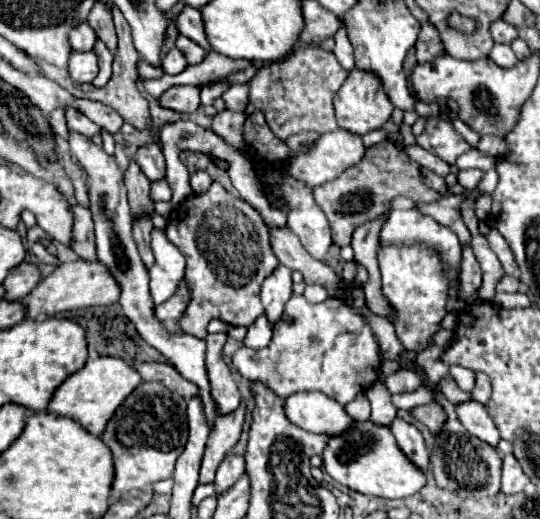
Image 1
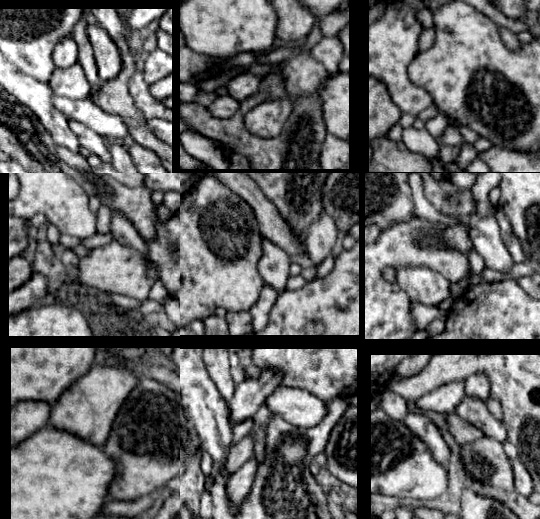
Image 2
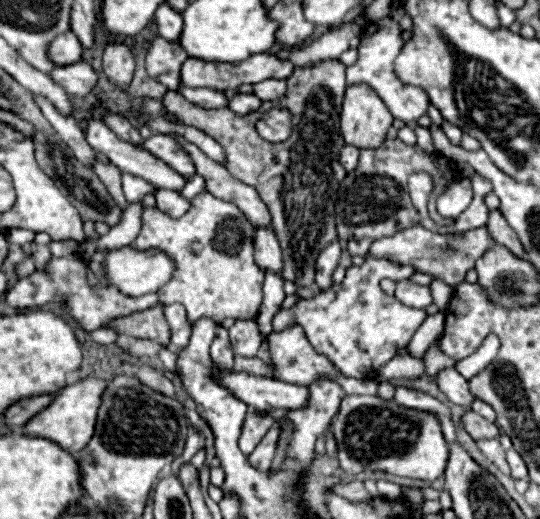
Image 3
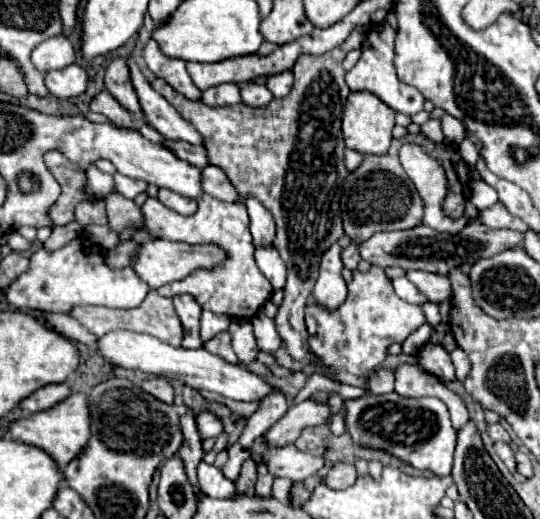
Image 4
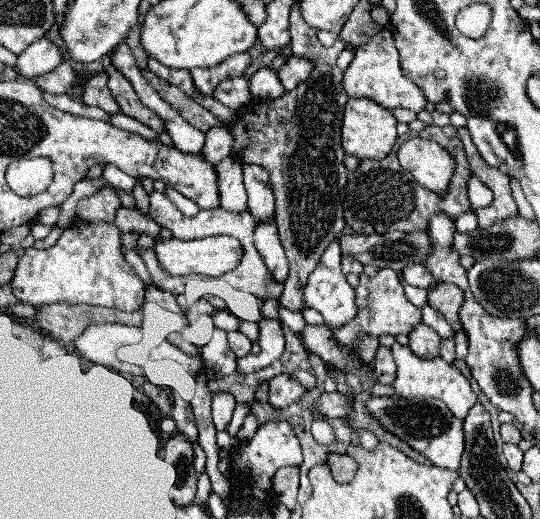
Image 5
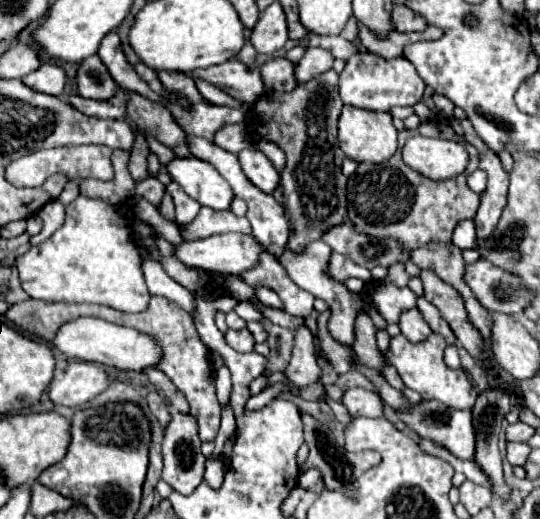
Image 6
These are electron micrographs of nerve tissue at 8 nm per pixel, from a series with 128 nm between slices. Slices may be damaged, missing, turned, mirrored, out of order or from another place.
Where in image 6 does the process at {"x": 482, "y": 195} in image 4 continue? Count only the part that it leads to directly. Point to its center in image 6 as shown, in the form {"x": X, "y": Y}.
{"x": 478, "y": 181}

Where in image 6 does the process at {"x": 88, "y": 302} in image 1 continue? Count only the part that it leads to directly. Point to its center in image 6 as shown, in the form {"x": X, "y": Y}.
{"x": 224, "y": 253}

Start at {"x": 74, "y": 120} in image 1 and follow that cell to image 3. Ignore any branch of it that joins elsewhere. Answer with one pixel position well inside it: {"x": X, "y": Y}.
{"x": 136, "y": 161}

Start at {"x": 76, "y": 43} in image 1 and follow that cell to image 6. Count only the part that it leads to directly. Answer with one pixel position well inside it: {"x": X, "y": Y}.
{"x": 20, "y": 59}

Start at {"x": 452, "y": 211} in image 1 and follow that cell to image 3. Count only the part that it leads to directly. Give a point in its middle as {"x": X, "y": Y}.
{"x": 510, "y": 283}

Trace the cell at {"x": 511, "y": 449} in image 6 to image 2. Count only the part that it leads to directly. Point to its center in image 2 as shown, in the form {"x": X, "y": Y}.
{"x": 485, "y": 460}

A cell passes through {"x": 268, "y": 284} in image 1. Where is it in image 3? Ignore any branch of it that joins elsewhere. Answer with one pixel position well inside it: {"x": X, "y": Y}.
{"x": 268, "y": 254}

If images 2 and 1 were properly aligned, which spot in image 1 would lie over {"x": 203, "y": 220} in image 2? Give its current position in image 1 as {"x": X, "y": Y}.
{"x": 205, "y": 232}

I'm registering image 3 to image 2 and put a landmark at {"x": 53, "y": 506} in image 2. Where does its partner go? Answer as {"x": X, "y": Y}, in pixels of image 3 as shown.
{"x": 42, "y": 505}

